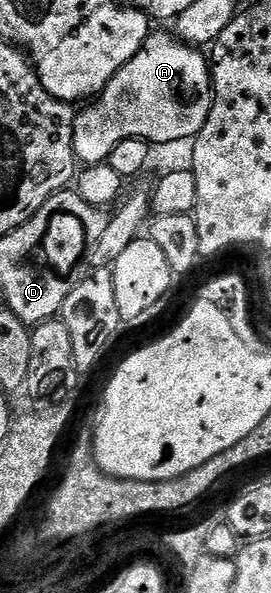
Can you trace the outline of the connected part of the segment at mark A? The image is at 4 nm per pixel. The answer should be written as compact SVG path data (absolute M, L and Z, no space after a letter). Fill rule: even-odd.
M154 30L100 95L76 112L73 148L78 160L85 165L104 163L124 139L147 139L153 145L196 139L207 125L213 104L211 63L197 51L196 46L181 42L176 34Z

